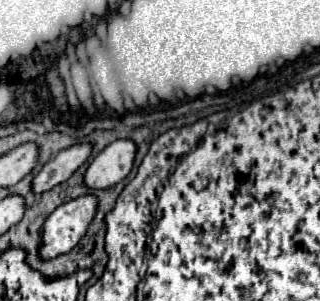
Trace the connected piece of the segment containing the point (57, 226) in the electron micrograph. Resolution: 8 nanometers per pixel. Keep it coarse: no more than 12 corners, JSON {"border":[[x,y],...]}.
{"border":[[95,196],[47,216],[41,260],[67,254],[95,216]]}

